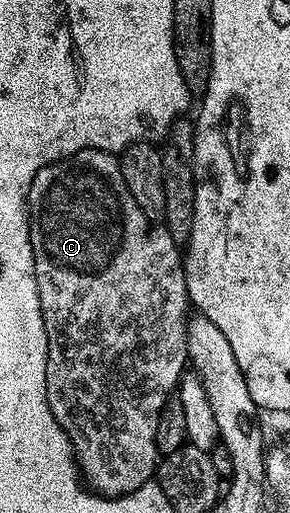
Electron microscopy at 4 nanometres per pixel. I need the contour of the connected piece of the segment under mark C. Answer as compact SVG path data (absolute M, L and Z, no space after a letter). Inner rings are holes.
M80 150L70 158L62 158L60 162L44 166L31 184L27 205L29 235L35 260L35 280L39 288L39 304L47 328L47 404L57 423L67 432L82 479L98 494L106 496L134 494L144 482L154 477L159 465L155 440L159 416L165 403L176 391L177 383L181 381L182 373L189 360L187 319L191 314L191 303L185 283L182 251L164 225L150 220L143 212L143 208L135 204L135 196L131 196L123 180L120 161L112 153L104 150Z

